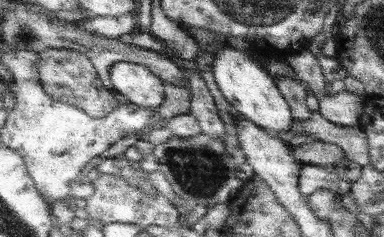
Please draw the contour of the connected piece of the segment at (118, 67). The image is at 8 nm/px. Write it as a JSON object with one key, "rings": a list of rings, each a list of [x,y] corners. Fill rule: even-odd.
{"rings":[[[122,61],[110,68],[113,89],[132,104],[160,108],[166,99],[166,84],[160,76],[143,64]]]}

